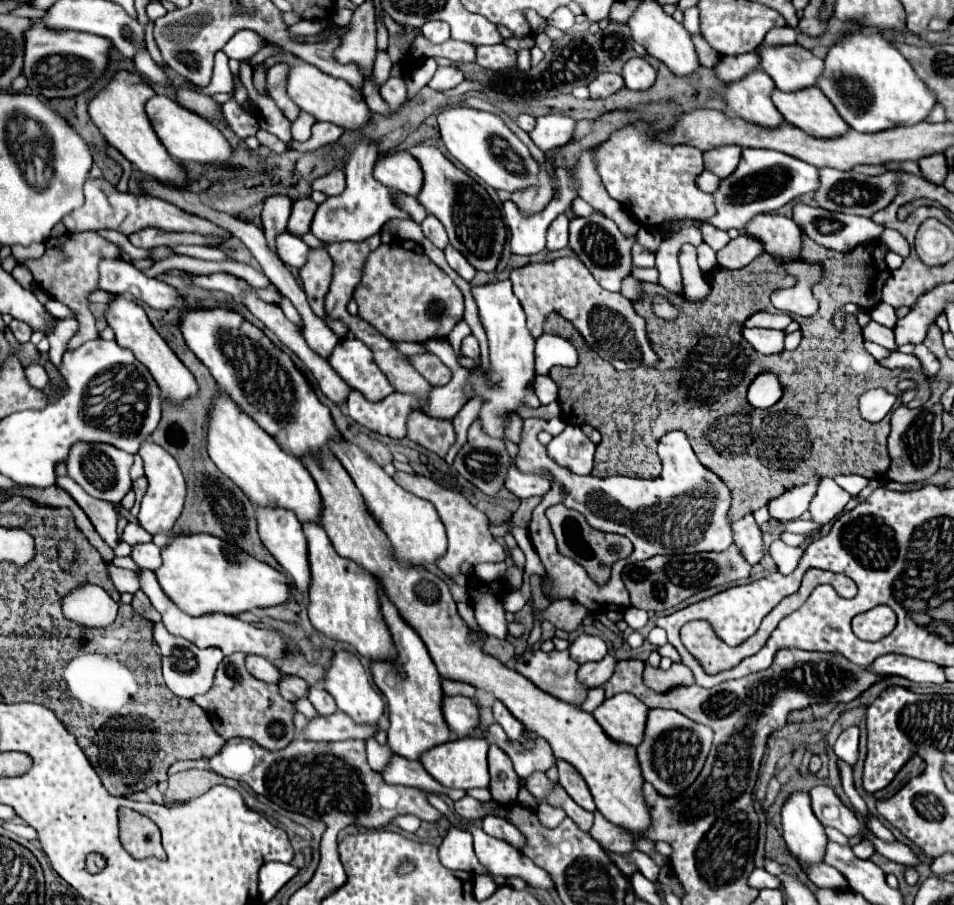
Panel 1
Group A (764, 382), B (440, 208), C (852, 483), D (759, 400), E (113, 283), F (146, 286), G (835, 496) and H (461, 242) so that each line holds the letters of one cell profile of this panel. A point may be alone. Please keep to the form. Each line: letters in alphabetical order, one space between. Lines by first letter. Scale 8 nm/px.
A D
B H
C
E F
G

